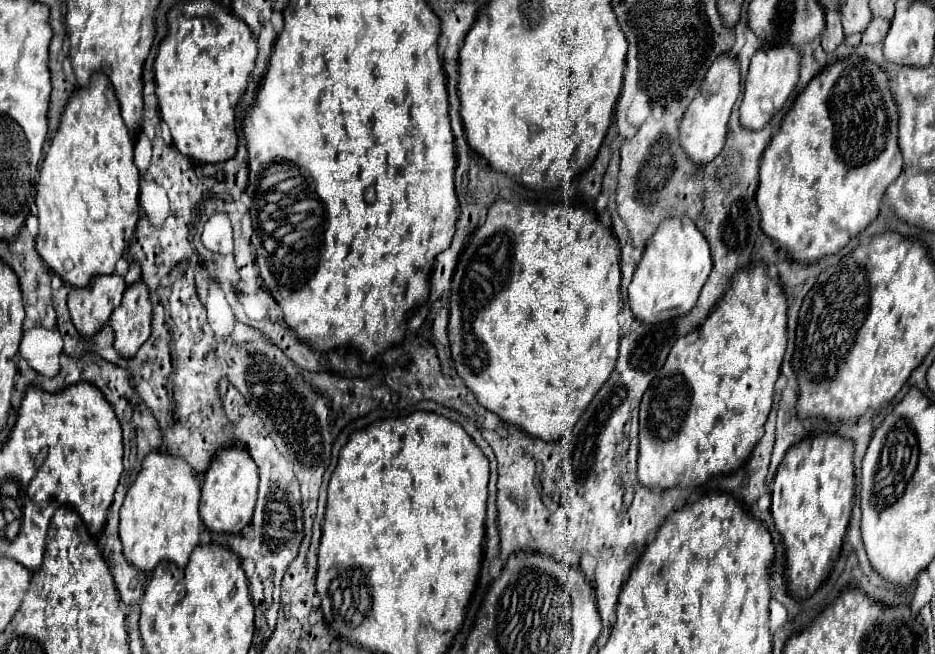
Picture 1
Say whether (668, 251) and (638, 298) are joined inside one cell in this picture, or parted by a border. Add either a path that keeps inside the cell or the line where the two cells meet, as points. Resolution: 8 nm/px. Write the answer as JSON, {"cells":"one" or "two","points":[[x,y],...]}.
{"cells":"one","points":[[664,282],[644,297]]}

